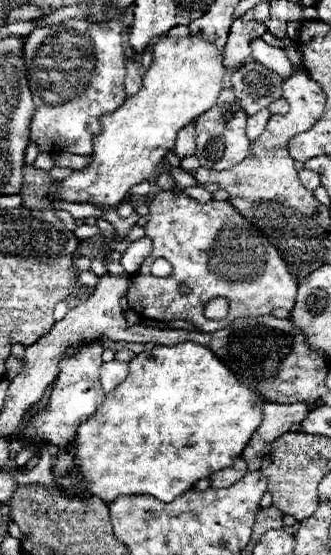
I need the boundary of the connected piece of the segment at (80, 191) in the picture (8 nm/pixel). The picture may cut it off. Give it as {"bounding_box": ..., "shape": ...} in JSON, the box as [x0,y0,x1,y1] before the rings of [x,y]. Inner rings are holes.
{"bounding_box":[52,37,226,207],"shape":[[[162,37],[152,49],[154,61],[144,75],[140,91],[128,97],[118,111],[100,117],[102,133],[94,139],[94,161],[86,169],[74,171],[68,179],[52,185],[52,201],[62,199],[116,207],[124,201],[132,185],[148,181],[150,177],[156,179],[162,173],[166,153],[174,147],[176,133],[216,105],[226,73],[222,49],[198,37]]]}

